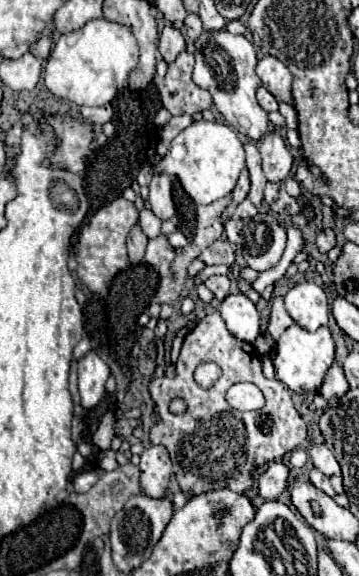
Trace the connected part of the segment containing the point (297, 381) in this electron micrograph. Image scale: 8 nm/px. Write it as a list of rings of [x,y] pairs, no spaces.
[[[291,325],[277,341],[277,353],[273,359],[277,379],[283,381],[291,391],[299,395],[313,393],[323,385],[325,373],[333,363],[333,355],[335,355],[335,343],[333,343],[329,327],[321,327],[315,333],[309,333],[301,329],[299,325]]]

